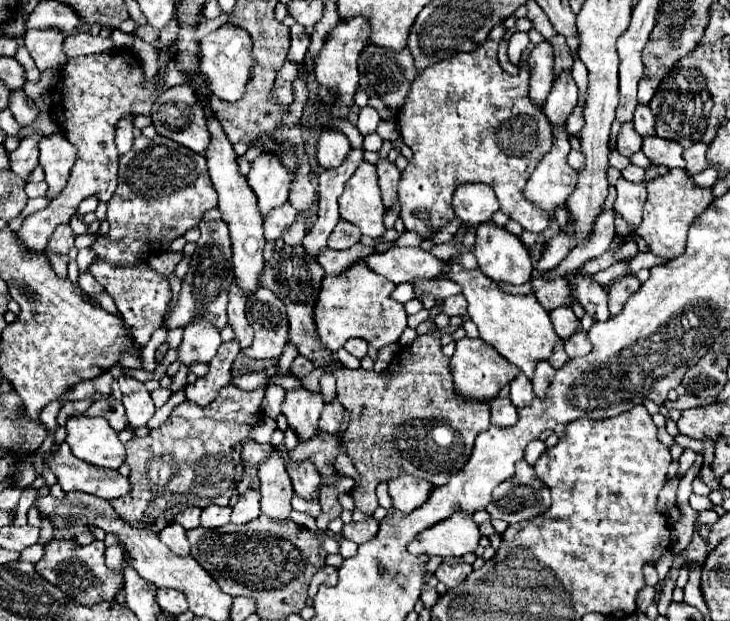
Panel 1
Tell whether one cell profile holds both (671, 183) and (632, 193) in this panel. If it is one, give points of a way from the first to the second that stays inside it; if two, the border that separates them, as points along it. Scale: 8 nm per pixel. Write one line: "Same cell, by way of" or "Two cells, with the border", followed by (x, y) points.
Two cells, with the border (639, 237), (636, 230), (642, 223), (643, 207), (647, 198), (647, 183)

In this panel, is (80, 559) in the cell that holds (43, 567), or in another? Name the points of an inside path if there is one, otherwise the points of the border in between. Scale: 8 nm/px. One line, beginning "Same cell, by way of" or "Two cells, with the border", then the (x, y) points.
Same cell, by way of (60, 557)

